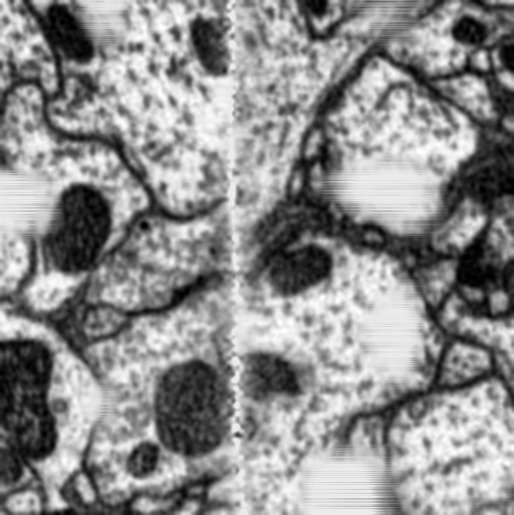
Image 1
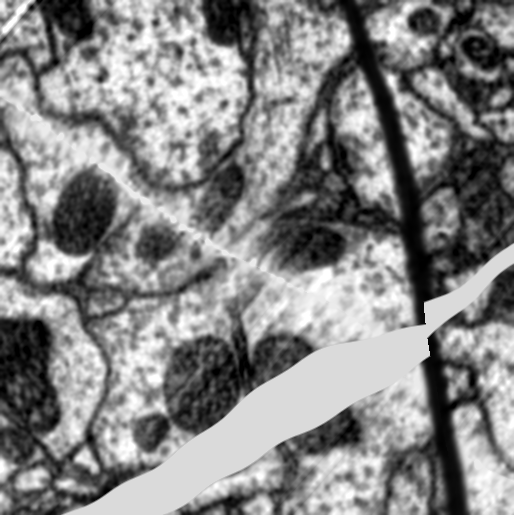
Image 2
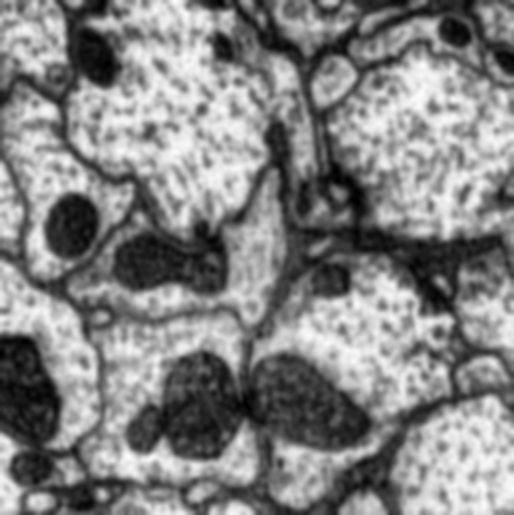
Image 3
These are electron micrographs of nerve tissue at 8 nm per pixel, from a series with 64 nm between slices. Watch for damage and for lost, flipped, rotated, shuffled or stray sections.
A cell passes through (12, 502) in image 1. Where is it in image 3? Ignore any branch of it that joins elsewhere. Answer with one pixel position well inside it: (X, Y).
(44, 502)

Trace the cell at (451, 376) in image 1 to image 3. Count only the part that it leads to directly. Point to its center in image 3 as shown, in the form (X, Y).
(492, 373)

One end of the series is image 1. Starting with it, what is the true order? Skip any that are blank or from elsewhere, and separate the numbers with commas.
1, 2, 3

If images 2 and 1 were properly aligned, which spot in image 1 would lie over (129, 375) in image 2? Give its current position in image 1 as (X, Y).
(124, 398)

